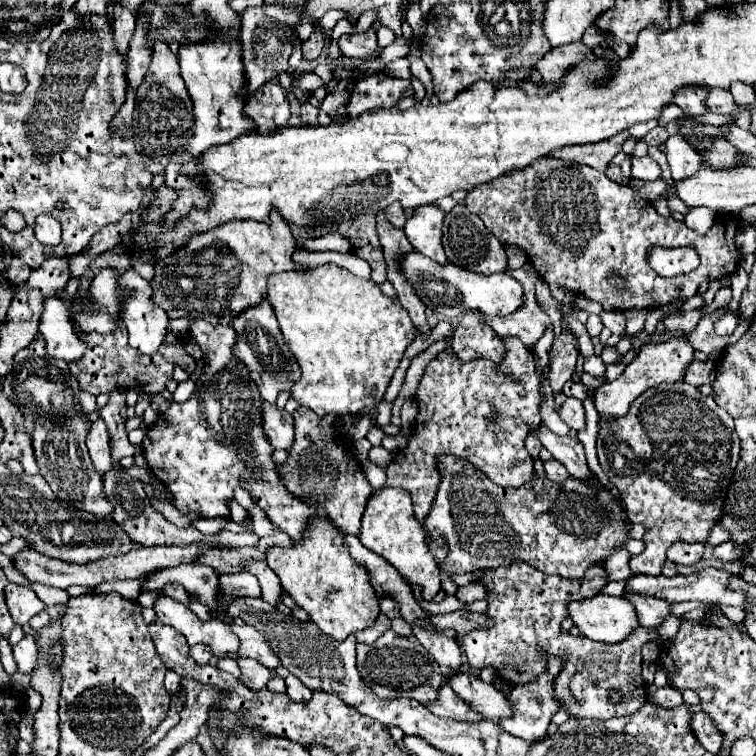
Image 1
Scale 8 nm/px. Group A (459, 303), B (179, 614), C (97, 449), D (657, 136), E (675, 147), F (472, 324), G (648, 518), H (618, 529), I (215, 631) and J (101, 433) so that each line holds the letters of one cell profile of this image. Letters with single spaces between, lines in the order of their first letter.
A
B I
C J
D
E
F
G
H

